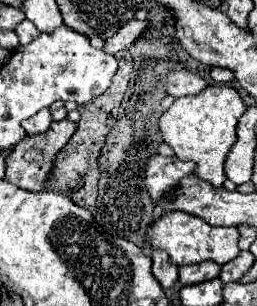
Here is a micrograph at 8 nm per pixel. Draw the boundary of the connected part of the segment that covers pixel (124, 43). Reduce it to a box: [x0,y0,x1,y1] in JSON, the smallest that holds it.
[103,21,149,55]

